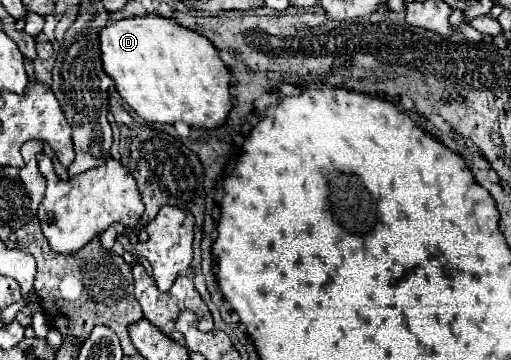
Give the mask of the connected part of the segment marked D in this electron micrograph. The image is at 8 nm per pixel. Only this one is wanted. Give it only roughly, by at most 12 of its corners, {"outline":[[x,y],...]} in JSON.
{"outline":[[166,18],[102,28],[104,72],[140,118],[218,128],[228,68]]}

